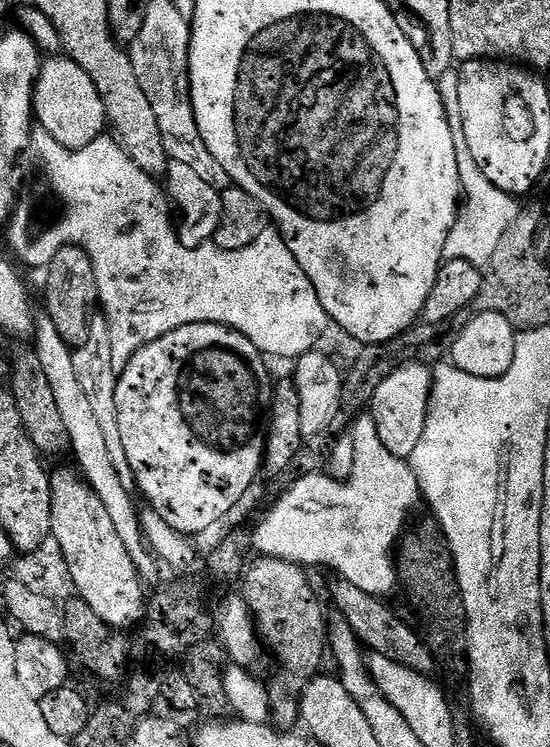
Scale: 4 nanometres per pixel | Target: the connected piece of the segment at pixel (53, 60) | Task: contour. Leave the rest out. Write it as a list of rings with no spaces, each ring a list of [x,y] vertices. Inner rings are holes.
[[[53,55],[45,59],[40,66],[40,77],[36,80],[34,93],[34,116],[39,127],[49,132],[58,142],[67,148],[85,148],[99,136],[105,135],[108,124],[108,112],[98,92],[98,86],[78,66],[78,62],[68,59],[67,55]]]

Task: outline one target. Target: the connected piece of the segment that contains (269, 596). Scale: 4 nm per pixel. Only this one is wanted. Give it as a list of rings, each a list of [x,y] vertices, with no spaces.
[[[273,556],[257,561],[243,577],[242,595],[252,611],[256,631],[260,633],[267,651],[269,648],[284,663],[284,684],[271,685],[270,688],[271,719],[281,729],[292,730],[300,720],[298,697],[304,691],[304,685],[321,671],[320,663],[324,656],[326,660],[330,648],[330,616],[324,613],[324,604],[301,565]]]

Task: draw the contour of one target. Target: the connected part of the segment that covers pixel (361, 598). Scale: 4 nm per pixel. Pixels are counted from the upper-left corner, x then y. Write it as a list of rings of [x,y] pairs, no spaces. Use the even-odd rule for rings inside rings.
[[[340,578],[337,581],[332,588],[332,596],[336,599],[337,606],[344,611],[341,612],[343,619],[348,621],[369,653],[390,658],[415,672],[432,674],[437,657],[423,635],[419,636],[402,617],[395,616],[384,605],[387,603],[381,597],[366,594],[366,590],[358,590],[358,586],[354,586],[349,580]]]

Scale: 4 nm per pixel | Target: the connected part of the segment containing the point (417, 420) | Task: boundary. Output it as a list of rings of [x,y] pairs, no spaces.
[[[404,362],[393,367],[383,377],[370,401],[370,414],[378,426],[384,445],[395,456],[410,458],[422,442],[422,434],[428,422],[429,405],[432,402],[434,372],[424,362]]]

